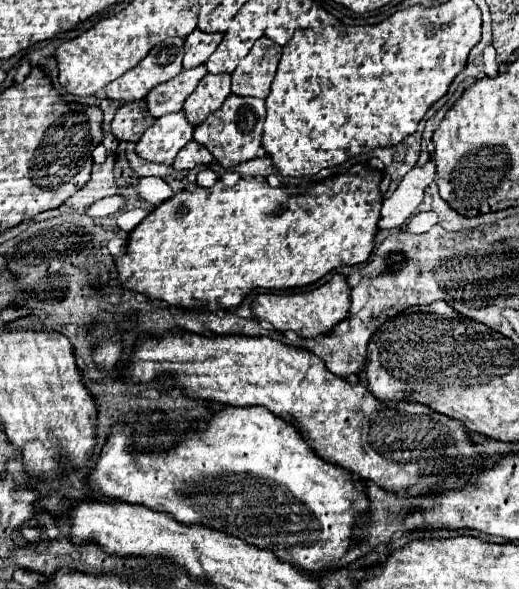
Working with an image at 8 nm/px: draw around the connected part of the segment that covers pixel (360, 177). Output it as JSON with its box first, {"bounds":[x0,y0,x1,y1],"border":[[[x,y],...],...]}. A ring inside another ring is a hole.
{"bounds":[116,164,384,310],"border":[[[356,164],[340,176],[310,186],[304,194],[288,192],[284,186],[272,188],[258,178],[240,178],[234,188],[226,188],[222,180],[218,180],[212,188],[196,186],[194,190],[182,190],[156,206],[130,232],[126,256],[116,260],[118,280],[130,290],[146,294],[150,300],[204,310],[234,308],[254,288],[286,290],[312,284],[332,268],[362,264],[370,258],[384,200],[380,182],[380,170],[368,164]]]}

